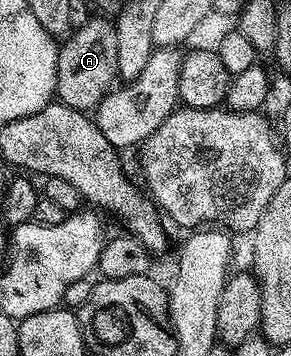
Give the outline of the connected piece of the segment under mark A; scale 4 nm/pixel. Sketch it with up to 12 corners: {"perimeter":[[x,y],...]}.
{"perimeter":[[89,17],[59,43],[55,97],[95,111],[118,82],[118,36]]}

